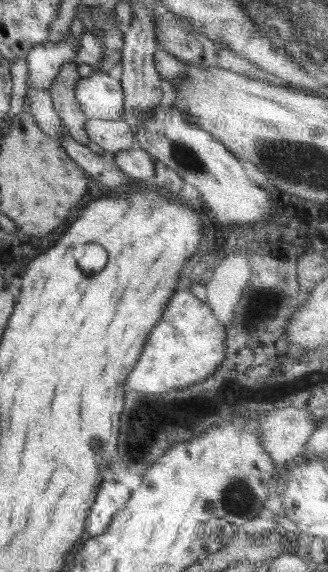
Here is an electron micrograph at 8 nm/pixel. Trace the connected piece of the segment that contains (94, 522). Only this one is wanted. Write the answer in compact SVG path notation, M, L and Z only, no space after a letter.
M101 483L93 506L89 511L84 531L91 538L101 535L109 528L115 515L125 507L131 489L123 483Z

